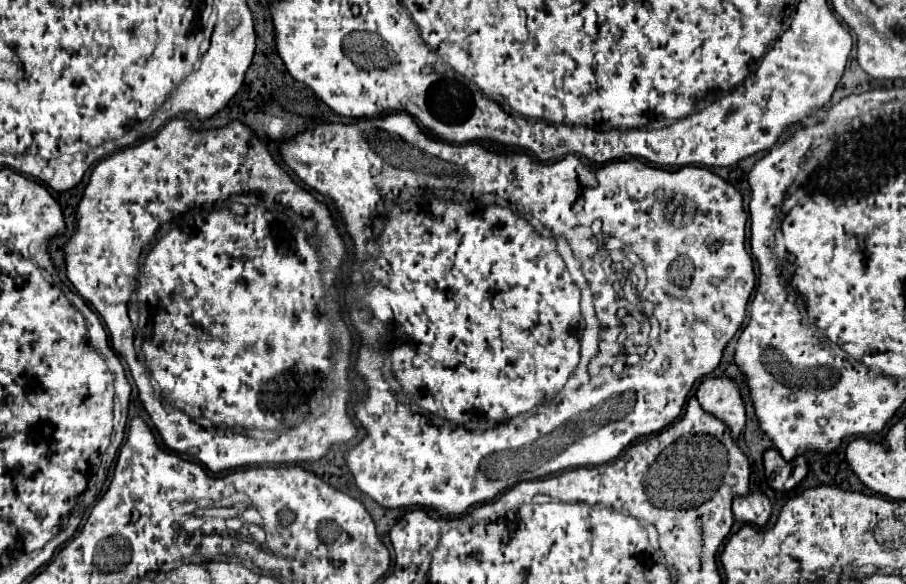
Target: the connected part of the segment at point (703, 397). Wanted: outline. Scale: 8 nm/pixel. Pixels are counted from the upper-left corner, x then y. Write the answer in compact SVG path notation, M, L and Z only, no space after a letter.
M706 378L700 384L696 398L700 402L700 408L724 422L730 430L732 440L738 440L746 424L746 414L744 400L740 396L736 382L730 378Z

